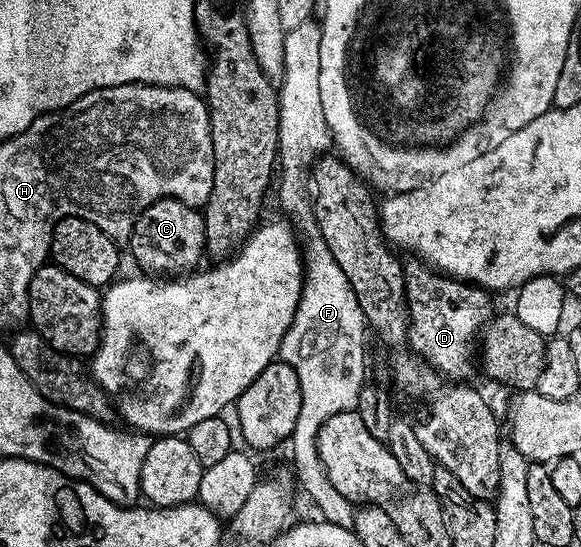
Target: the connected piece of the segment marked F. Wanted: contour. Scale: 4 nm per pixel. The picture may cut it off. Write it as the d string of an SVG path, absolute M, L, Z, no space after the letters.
M313 19L305 21L286 32L284 39L284 69L281 74L278 99L280 101L280 141L278 143L279 178L277 186L279 203L292 222L301 238L302 262L305 264L305 279L301 289L300 303L296 307L295 317L280 342L278 358L295 369L299 377L300 409L295 421L295 429L289 438L289 446L293 453L291 462L294 476L300 490L309 495L321 515L320 518L329 524L339 525L341 528L351 529L356 511L354 502L339 493L330 483L323 463L319 459L317 435L324 421L337 413L354 411L358 405L359 390L366 382L365 376L365 333L367 324L364 313L359 307L357 295L343 273L343 270L333 258L318 229L317 221L312 213L310 200L307 196L307 180L309 166L325 152L332 148L332 135L327 119L324 116L323 104L320 102L319 70L320 70L320 38L322 31L320 24Z

